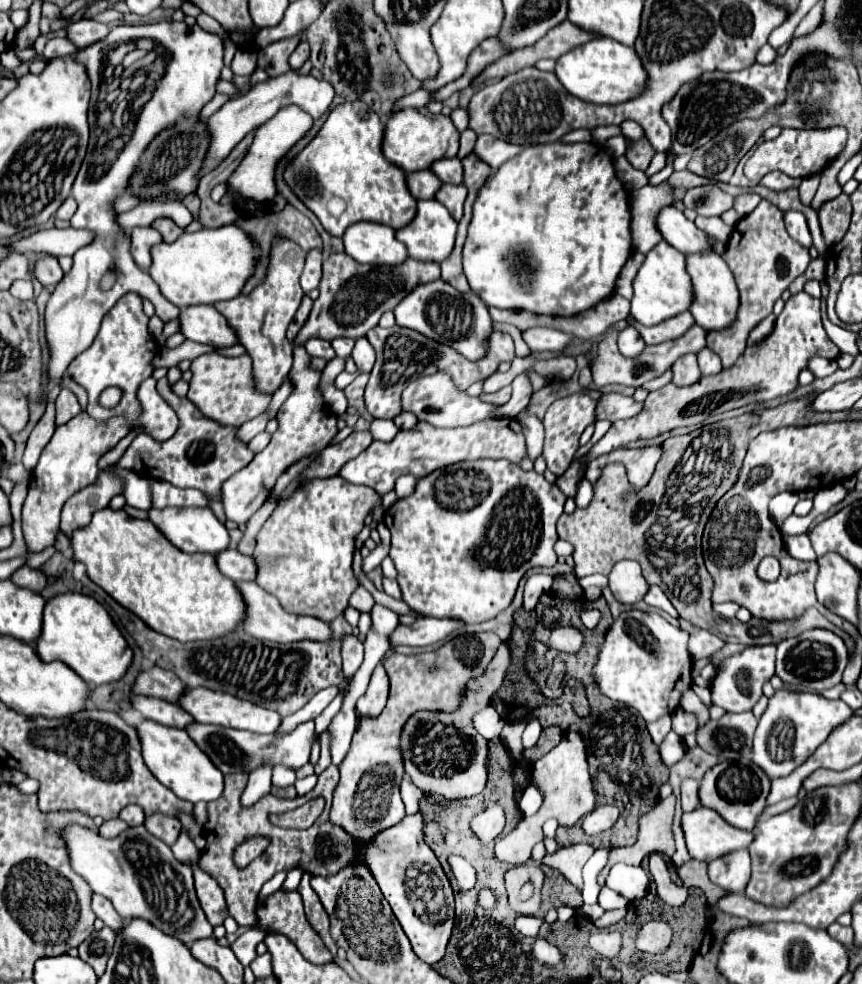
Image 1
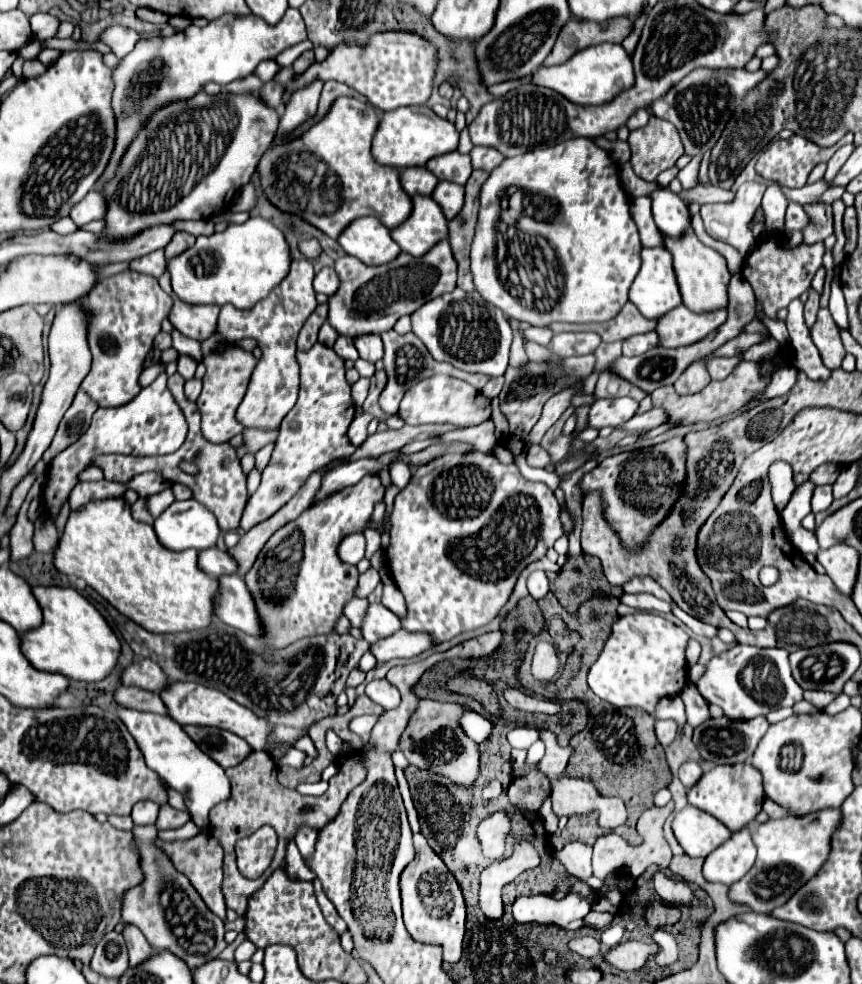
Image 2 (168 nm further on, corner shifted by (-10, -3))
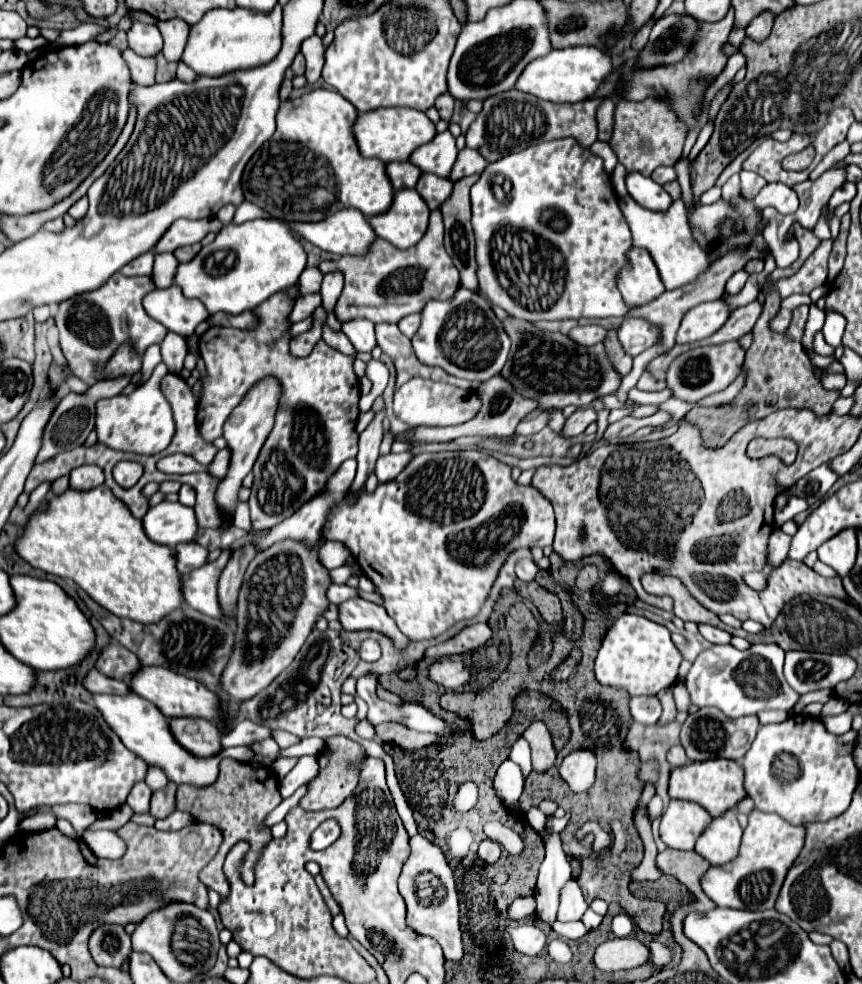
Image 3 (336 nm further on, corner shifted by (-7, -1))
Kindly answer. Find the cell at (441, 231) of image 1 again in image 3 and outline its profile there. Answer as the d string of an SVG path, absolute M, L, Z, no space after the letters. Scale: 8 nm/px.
M397 190L391 208L369 218L369 224L375 236L405 250L423 238L429 224L429 208L415 190Z

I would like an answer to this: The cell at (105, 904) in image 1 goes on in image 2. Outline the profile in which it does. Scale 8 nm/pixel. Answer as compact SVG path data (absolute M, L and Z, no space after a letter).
M124 924L124 932L122 932L128 952L130 952L130 966L136 966L140 962L144 962L148 956L152 956L152 948L148 946L144 934L140 934L140 930L136 930L136 926Z

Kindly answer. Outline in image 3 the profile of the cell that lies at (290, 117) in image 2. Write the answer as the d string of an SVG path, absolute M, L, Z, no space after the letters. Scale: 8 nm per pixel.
M319 36L307 38L301 44L301 54L307 60L307 72L305 72L307 84L313 84L313 82L317 82L321 78L321 70L323 70L323 64L325 64L325 46L323 46L323 40Z

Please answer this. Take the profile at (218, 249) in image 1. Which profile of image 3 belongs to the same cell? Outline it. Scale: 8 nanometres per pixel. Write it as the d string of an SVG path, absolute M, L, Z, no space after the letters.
M253 220L245 224L227 224L213 244L203 246L191 262L179 264L175 284L183 288L187 298L201 300L209 314L241 314L257 308L269 296L297 284L305 264L307 254L303 246L283 222Z

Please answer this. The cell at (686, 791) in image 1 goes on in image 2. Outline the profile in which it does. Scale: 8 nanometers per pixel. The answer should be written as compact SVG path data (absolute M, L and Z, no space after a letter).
M686 762L686 764L682 764L678 776L680 776L680 782L688 788L688 786L696 786L696 782L702 778L702 774L704 774L704 770L700 768L698 762Z

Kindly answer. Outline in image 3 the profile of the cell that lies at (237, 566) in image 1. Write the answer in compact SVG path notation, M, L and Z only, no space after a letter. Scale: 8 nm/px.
M197 542L177 544L175 558L177 558L177 570L181 574L189 574L193 568L199 568L207 562L207 550L203 546L199 546Z

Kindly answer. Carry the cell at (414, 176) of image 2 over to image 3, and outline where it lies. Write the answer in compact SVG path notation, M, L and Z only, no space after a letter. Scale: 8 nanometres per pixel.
M393 162L385 166L387 176L393 184L393 190L401 190L401 188L415 188L421 170L417 166L413 166L411 162Z

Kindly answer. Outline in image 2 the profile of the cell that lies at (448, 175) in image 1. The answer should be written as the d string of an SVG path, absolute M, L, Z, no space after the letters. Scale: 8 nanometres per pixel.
M452 152L452 154L444 154L438 158L432 158L426 168L438 178L438 180L448 180L448 182L456 182L460 186L464 186L472 174L472 166L470 166L470 156L464 156L460 152Z

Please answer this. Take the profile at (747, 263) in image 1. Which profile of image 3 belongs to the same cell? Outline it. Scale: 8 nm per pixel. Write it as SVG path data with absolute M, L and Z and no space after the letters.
M823 240L819 248L809 256L809 260L801 266L801 270L785 280L777 282L777 290L783 298L791 294L809 294L813 288L825 284L827 280L827 258L831 252L831 240Z

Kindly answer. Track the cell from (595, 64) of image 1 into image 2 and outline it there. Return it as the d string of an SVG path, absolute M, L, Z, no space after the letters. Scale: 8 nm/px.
M598 44L580 50L568 62L550 68L538 68L534 72L532 82L538 86L546 86L566 96L574 104L604 104L616 98L616 94L630 90L634 76L634 66L630 54L622 48L622 44Z

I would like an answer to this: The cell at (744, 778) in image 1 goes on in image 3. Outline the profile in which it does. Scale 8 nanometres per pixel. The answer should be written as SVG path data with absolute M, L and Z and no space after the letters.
M705 760L705 762L691 762L681 768L671 768L669 778L669 796L679 800L691 800L701 804L711 816L721 816L729 808L733 808L739 800L743 800L743 768L733 760Z

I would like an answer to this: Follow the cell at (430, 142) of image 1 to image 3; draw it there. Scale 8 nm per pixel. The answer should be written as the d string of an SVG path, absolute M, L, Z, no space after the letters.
M379 108L373 112L357 114L353 124L353 134L357 140L357 148L363 158L377 158L381 162L395 162L395 160L409 160L411 152L421 144L427 144L437 132L433 122L419 110L409 108Z

